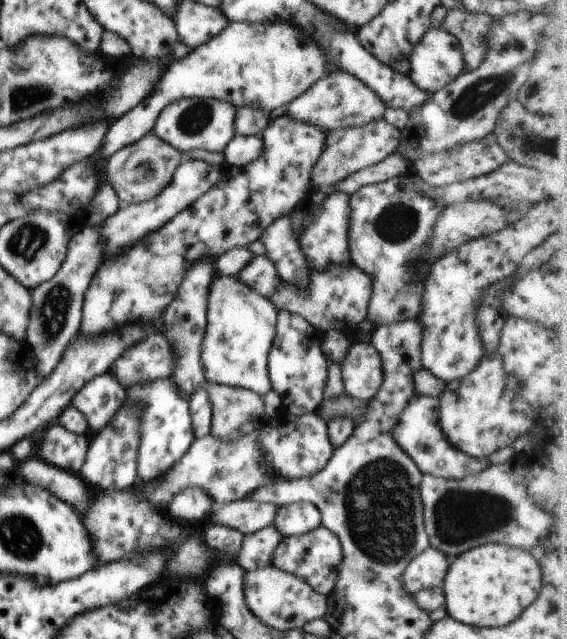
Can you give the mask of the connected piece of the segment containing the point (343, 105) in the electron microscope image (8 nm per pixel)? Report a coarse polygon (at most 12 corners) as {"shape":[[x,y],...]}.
{"shape":[[333,70],[285,108],[323,132],[384,118],[383,100]]}

